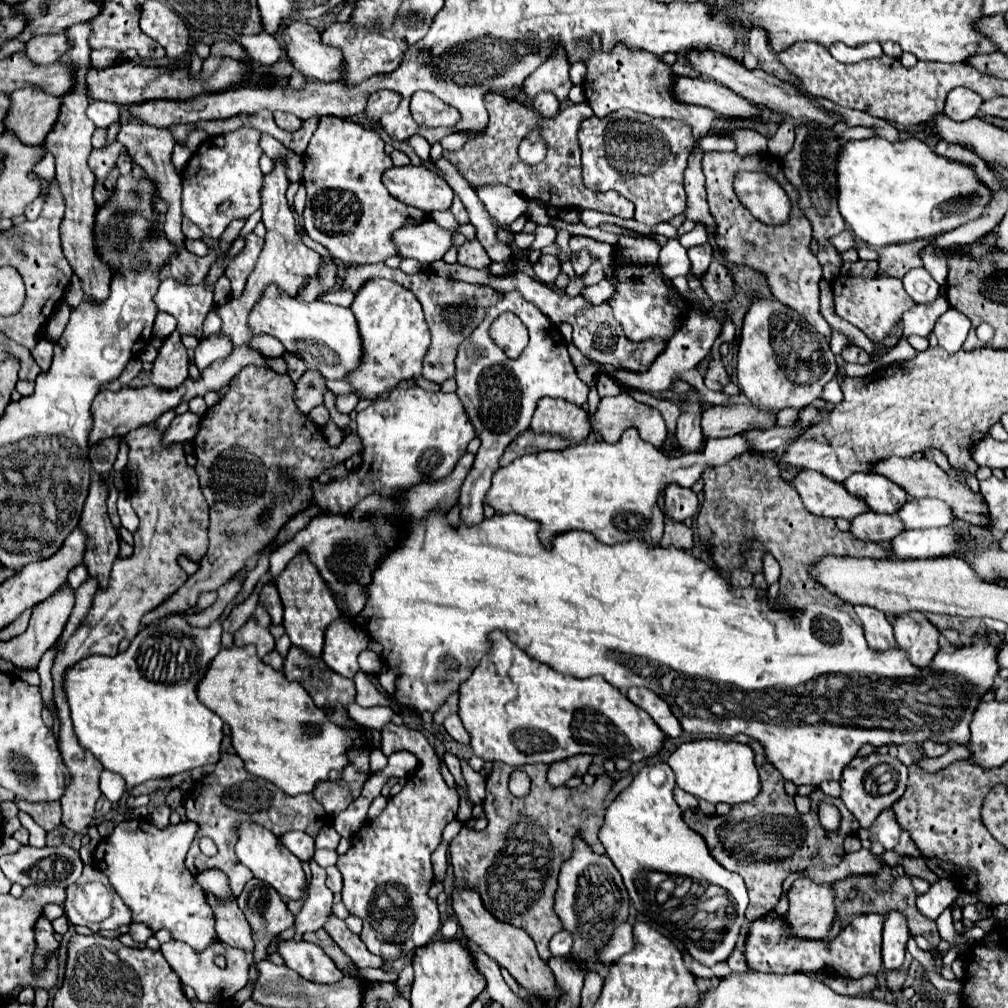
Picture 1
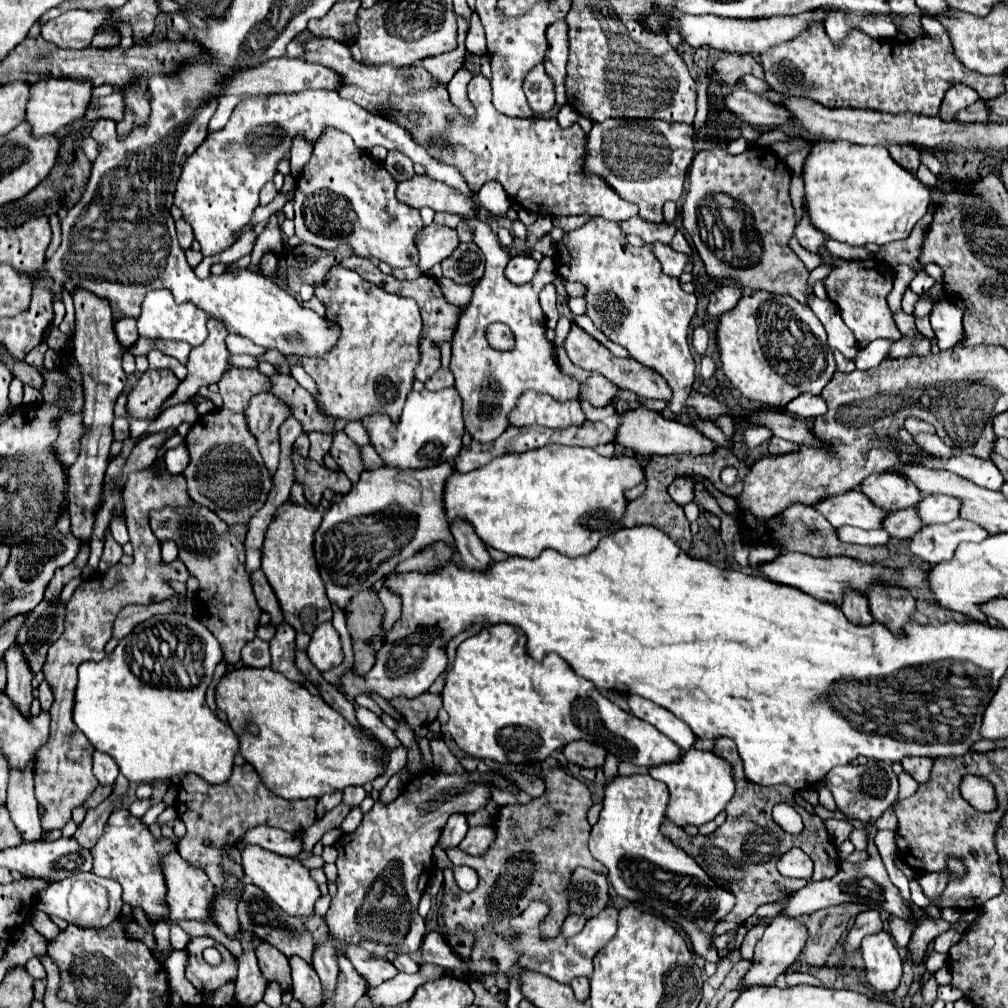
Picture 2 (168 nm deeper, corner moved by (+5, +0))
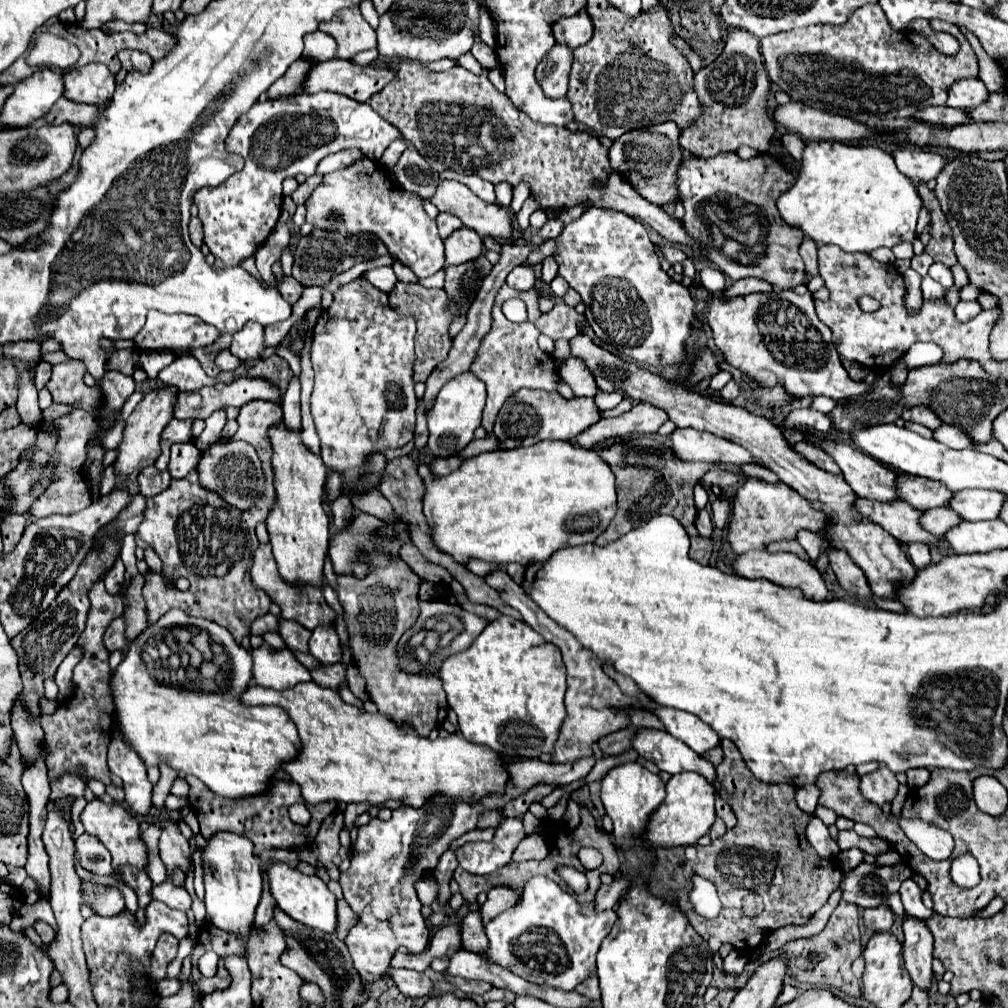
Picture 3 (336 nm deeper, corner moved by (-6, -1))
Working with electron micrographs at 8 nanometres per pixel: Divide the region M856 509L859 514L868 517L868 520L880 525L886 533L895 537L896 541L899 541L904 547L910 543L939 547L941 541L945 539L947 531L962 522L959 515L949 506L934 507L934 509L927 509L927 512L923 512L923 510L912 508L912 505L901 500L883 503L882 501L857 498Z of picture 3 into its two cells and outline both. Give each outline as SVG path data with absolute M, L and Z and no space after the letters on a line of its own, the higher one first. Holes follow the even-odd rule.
M857 498L856 509L858 513L868 520L880 525L886 533L895 537L902 546L910 543L921 543L922 545L935 545L939 547L942 537L932 535L920 525L920 517L924 515L923 510L912 508L901 500L891 503L883 503L864 498Z
M949 506L927 509L927 512L920 517L920 525L923 526L923 529L943 539L945 539L948 530L960 525L961 522L959 515Z

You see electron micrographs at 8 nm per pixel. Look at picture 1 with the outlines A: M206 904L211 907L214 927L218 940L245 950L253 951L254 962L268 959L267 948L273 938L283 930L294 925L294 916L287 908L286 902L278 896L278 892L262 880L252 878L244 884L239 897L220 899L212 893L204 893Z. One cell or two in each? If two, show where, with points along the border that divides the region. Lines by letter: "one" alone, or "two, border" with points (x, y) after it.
A: two, border (235, 898), (236, 904), (252, 931), (253, 951)

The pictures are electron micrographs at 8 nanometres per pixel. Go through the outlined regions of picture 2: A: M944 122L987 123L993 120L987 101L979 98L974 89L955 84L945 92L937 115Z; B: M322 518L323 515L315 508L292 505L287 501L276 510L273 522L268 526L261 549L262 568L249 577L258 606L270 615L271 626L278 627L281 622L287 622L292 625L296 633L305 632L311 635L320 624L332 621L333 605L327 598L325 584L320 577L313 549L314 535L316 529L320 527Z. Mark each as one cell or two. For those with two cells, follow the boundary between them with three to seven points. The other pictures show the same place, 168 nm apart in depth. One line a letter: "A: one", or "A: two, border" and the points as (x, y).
A: two, border (979, 99), (963, 107), (955, 116), (957, 120)
B: two, border (261, 568), (279, 604), (283, 621)

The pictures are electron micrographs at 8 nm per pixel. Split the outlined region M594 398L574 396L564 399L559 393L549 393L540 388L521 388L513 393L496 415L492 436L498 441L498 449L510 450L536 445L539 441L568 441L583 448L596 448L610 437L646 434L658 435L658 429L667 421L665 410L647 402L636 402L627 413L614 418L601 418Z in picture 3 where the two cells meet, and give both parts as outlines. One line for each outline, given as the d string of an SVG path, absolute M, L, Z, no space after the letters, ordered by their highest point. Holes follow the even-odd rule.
M521 388L505 401L496 415L492 436L495 436L498 449L501 450L529 447L543 440L572 442L580 433L602 419L599 414L594 398L574 396L572 399L564 399L556 392Z
M636 402L627 413L614 418L602 418L575 437L573 442L583 448L594 449L610 437L624 438L636 434L658 435L658 429L667 419L665 410L651 403Z

